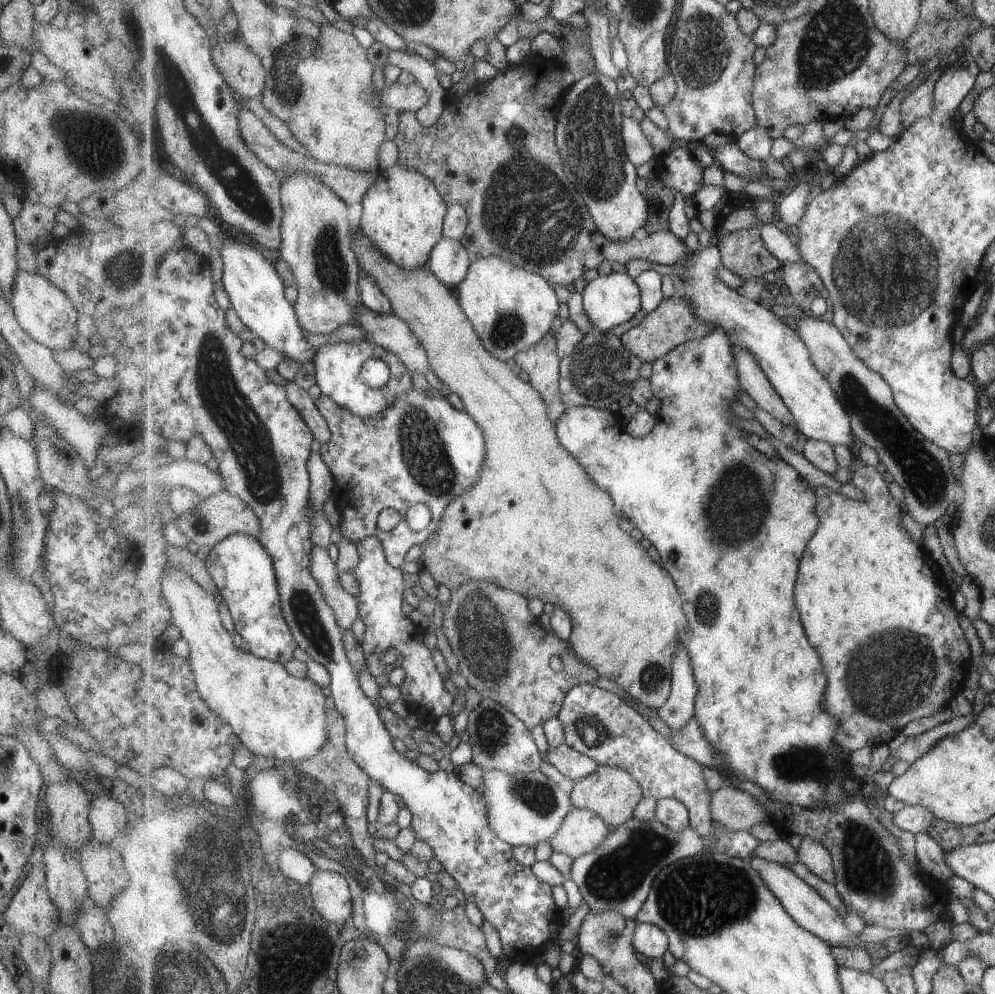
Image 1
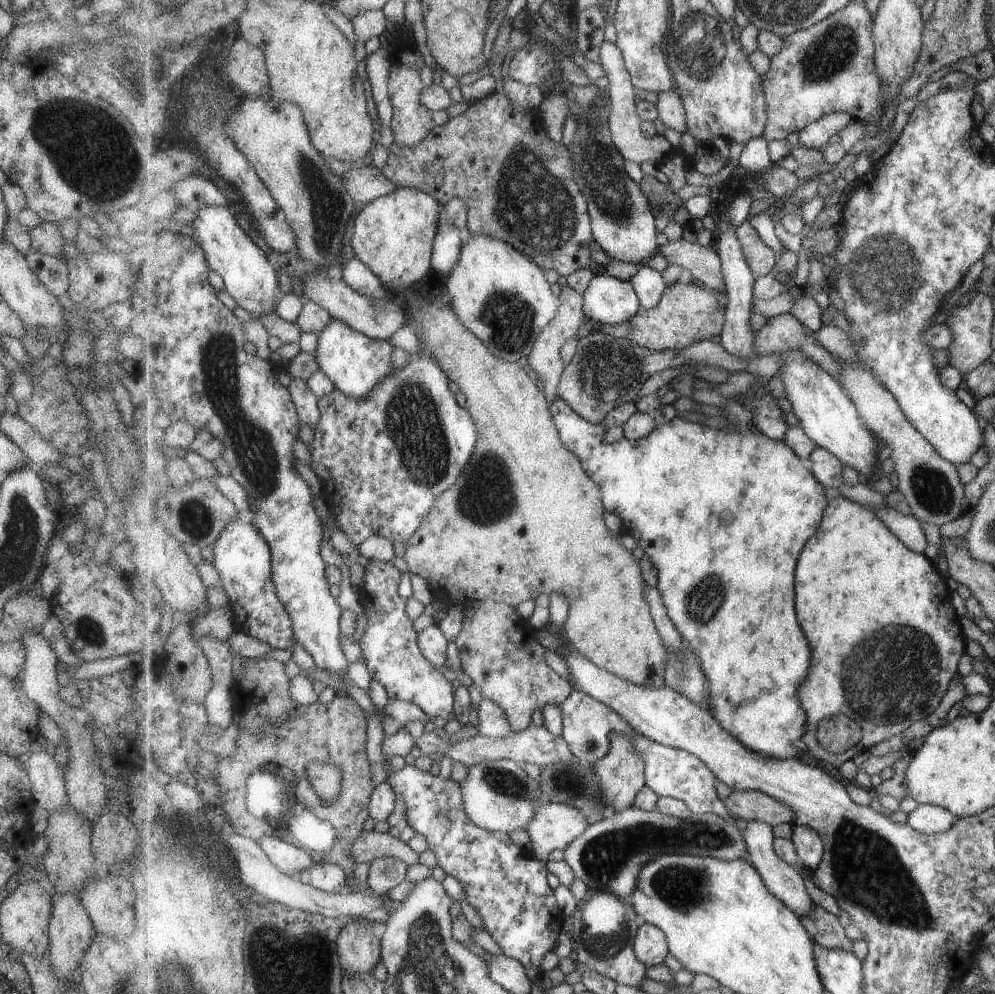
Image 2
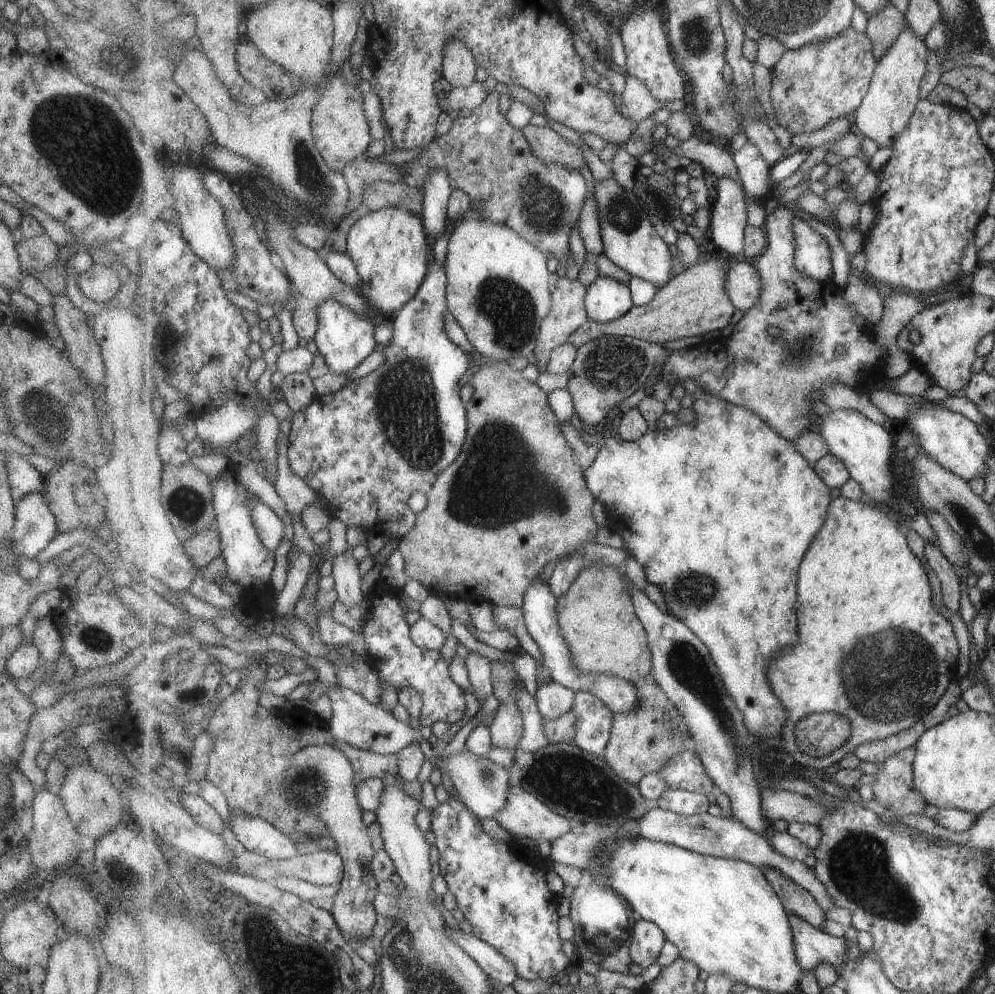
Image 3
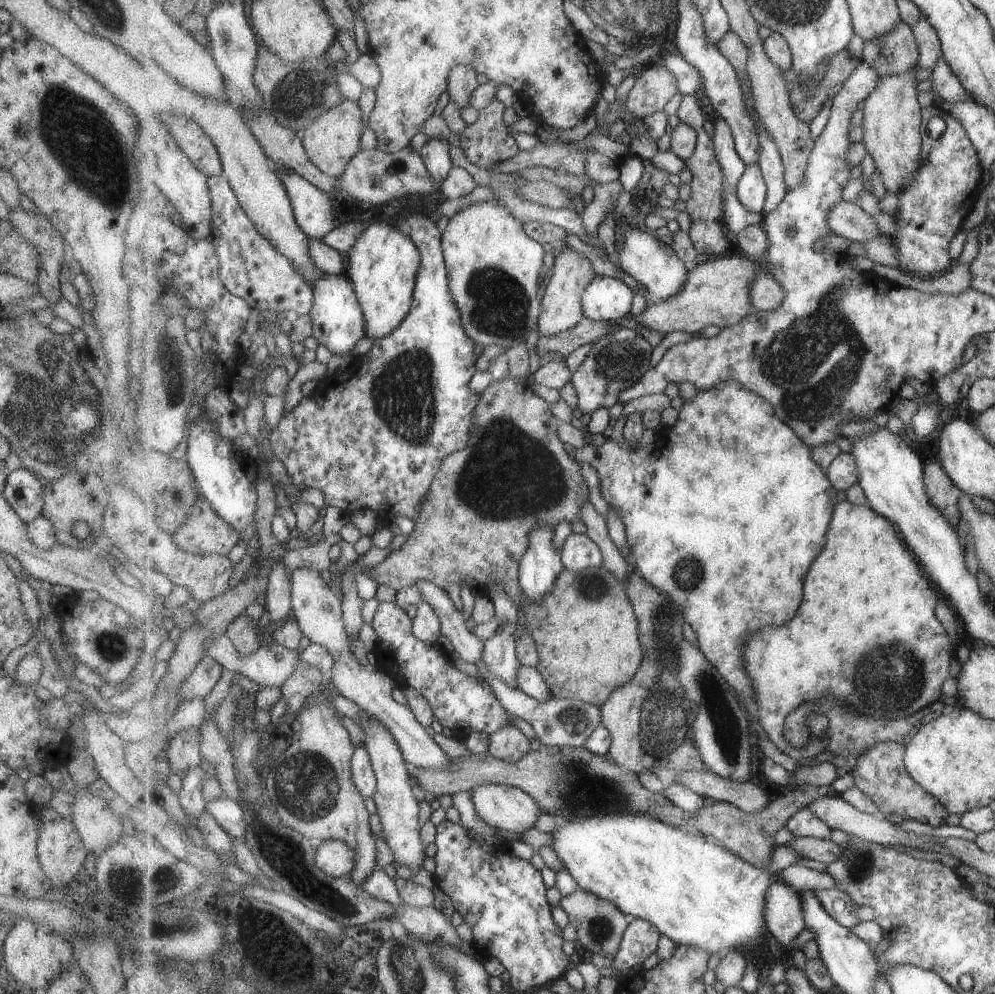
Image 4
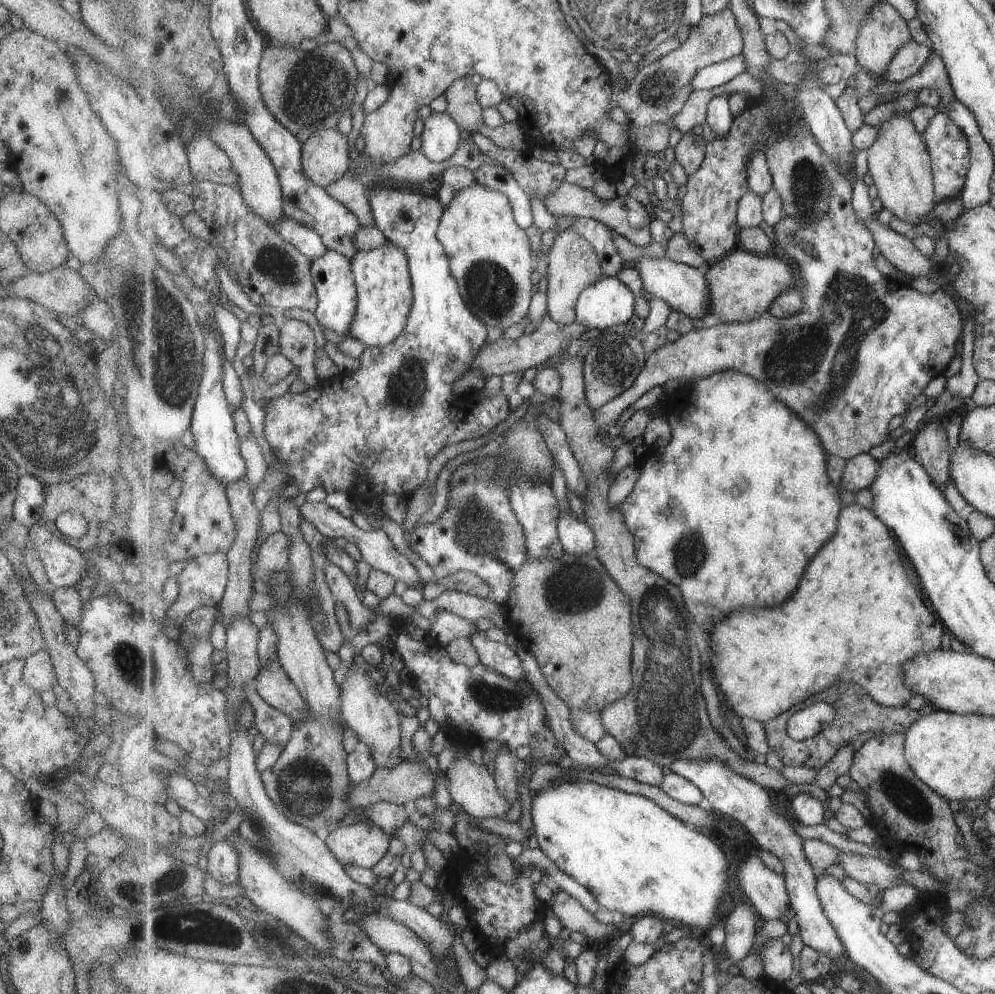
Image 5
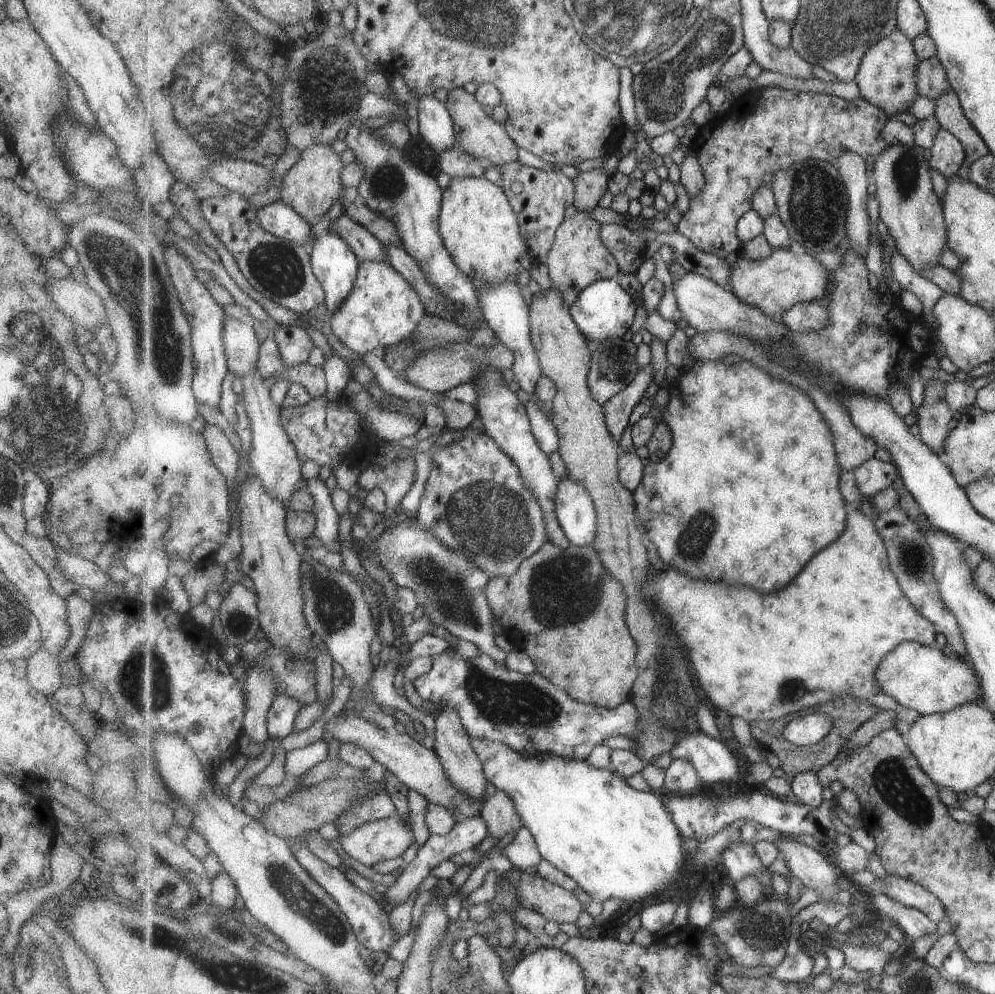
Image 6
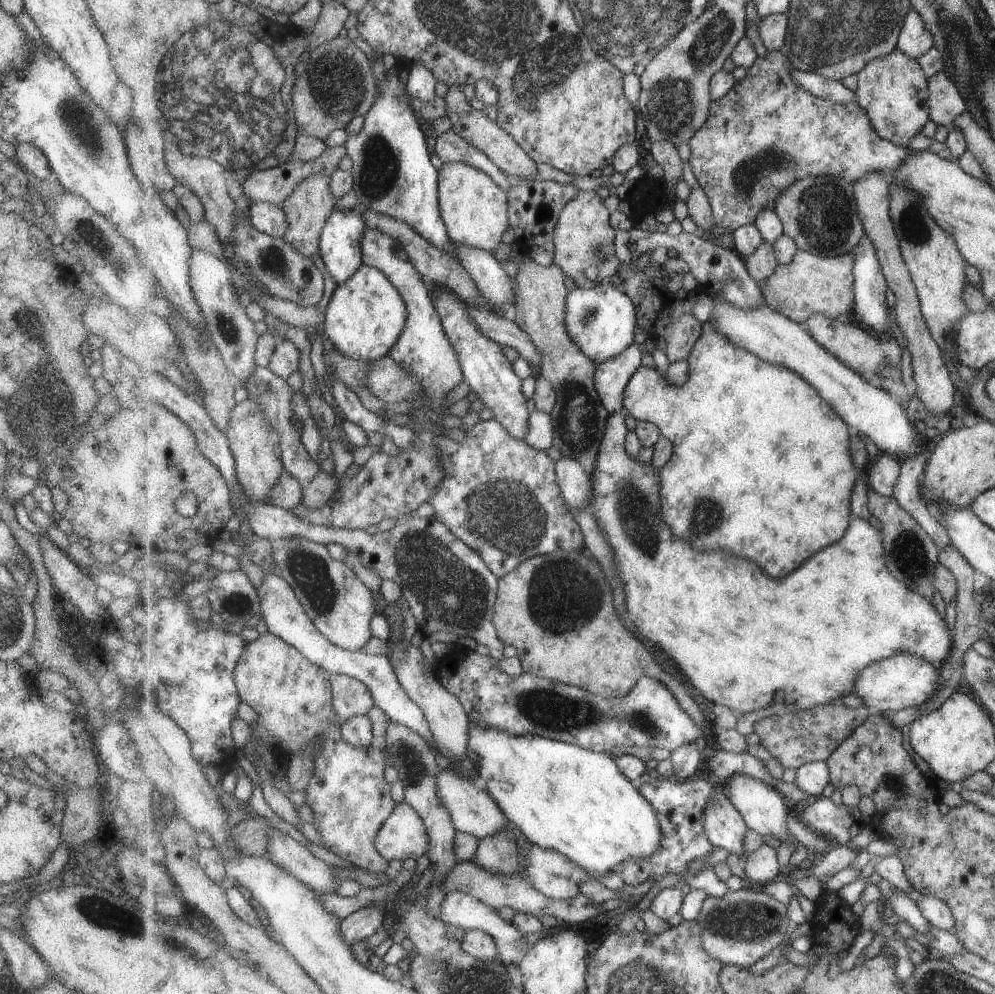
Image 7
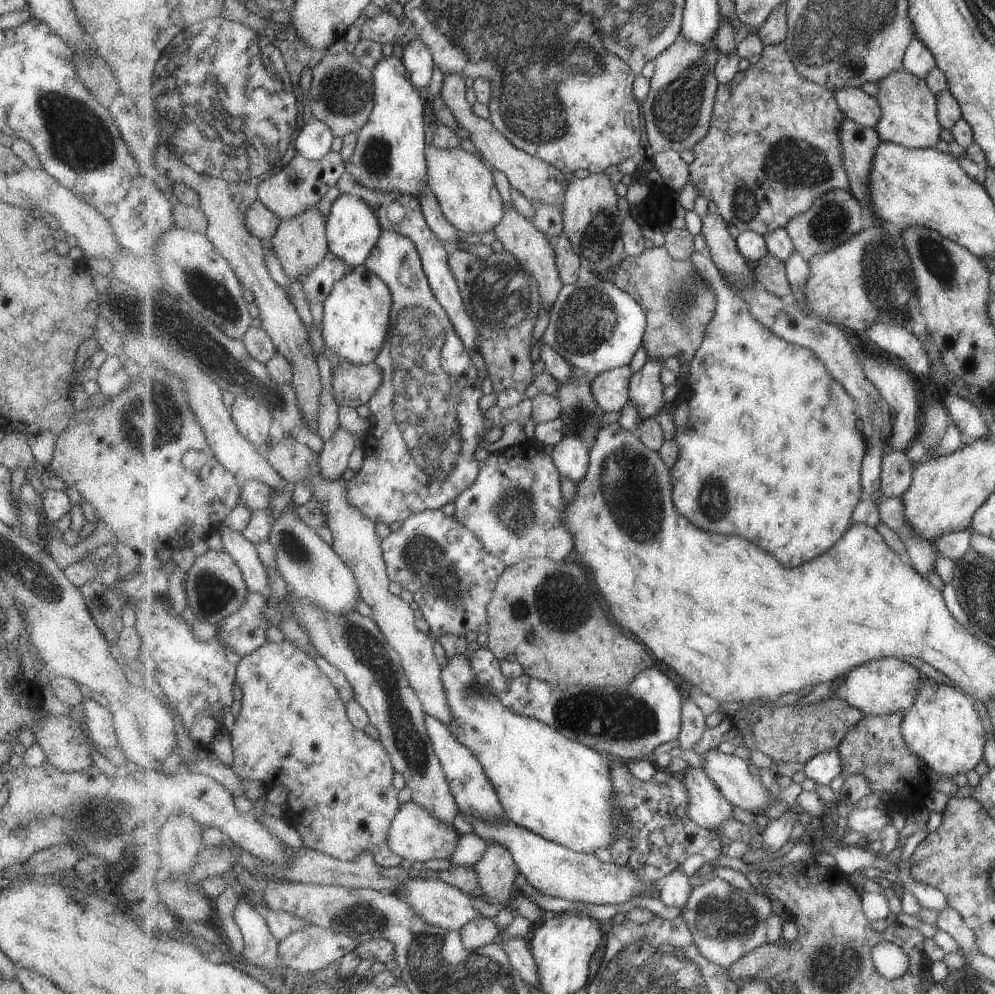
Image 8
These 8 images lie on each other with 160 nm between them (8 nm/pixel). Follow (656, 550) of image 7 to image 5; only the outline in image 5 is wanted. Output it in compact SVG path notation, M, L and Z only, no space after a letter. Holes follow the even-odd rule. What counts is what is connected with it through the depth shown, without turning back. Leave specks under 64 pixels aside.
M826 157L824 167L834 186L830 196L830 212L823 220L809 225L786 216L774 230L779 246L799 266L801 290L806 300L804 310L788 319L778 319L767 311L761 318L752 321L692 329L676 341L668 342L647 358L644 371L631 388L595 411L599 425L604 429L613 428L621 414L645 392L672 378L689 380L735 369L763 381L780 401L807 421L822 438L829 456L853 459L890 438L891 418L909 412L909 406L915 402L913 398L927 388L927 383L945 374L947 362L955 356L955 344L961 336L964 322L961 322L959 308L945 290L921 294L910 285L891 280L877 270L874 261L878 252L875 235L857 218L851 206L855 177L843 175L830 157ZM799 240L810 244L812 251L807 252ZM851 503L842 508L839 532L835 536L835 540L831 540L831 544L825 544L825 548L819 550L819 554L811 560L799 590L791 596L791 602L779 604L777 608L769 608L769 610L761 610L761 608L741 608L737 612L731 612L725 620L721 620L719 624L715 624L713 634L711 634L711 650L715 654L715 678L716 686L724 693L726 701L730 708L740 717L744 719L753 719L762 723L769 722L783 712L787 712L791 706L799 702L803 702L808 696L819 694L834 684L849 681L862 686L879 704L888 707L904 707L905 702L915 696L914 692L905 684L904 677L900 666L909 659L912 659L917 653L930 653L941 648L941 638L947 631L944 622L935 615L929 606L921 599L923 592L913 586L910 576L908 575L905 565L902 563L900 544L897 544L897 538L891 530L877 515L873 508L865 508L859 503Z

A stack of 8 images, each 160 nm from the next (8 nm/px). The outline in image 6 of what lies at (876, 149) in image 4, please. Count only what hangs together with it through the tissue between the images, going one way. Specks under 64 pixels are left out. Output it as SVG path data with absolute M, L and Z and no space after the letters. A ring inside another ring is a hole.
M893 145L870 165L876 184L879 218L887 226L895 247L918 274L928 267L937 267L943 250L949 247L944 206L933 188L931 167L923 153L924 150L915 145L912 148Z

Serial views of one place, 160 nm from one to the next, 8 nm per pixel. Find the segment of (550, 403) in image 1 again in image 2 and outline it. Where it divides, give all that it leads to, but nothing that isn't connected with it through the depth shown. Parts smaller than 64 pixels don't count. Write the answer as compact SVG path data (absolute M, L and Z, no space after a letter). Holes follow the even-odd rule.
M564 285L561 288L561 304L558 310L558 315L543 329L539 335L538 342L534 344L534 350L527 357L529 360L529 367L537 373L538 383L540 383L542 390L546 392L548 400L552 400L559 395L558 388L564 373L566 364L562 359L562 348L566 346L567 341L572 338L577 338L583 321L586 318L584 311L584 296L579 294L571 288L571 286Z

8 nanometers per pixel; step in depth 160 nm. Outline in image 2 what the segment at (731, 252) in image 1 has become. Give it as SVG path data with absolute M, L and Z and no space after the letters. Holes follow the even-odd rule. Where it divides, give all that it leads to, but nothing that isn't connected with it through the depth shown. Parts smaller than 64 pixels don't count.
M747 221L738 226L737 234L743 245L747 262L756 276L769 274L777 264L778 252L775 252Z

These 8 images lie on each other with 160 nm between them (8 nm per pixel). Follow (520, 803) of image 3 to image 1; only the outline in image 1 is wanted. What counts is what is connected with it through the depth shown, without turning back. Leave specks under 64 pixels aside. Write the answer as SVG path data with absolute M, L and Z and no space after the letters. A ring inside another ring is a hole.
M573 807L548 842L553 851L563 852L576 859L603 842L611 832L607 825L596 812Z

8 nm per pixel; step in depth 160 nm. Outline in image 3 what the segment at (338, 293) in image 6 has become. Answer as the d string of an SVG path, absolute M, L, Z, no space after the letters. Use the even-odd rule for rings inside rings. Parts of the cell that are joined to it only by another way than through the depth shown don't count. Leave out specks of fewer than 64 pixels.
M338 300L322 302L317 306L316 312L319 324L314 339L317 341L319 353L325 357L333 372L347 375L375 350L375 346L377 346L376 324Z

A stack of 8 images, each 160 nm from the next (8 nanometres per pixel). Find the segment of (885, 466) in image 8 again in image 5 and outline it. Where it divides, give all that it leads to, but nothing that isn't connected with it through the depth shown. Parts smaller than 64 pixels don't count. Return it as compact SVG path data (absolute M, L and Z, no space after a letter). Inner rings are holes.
M868 453L854 456L849 459L841 484L841 491L851 491L856 494L863 489L868 489L878 477L880 462Z

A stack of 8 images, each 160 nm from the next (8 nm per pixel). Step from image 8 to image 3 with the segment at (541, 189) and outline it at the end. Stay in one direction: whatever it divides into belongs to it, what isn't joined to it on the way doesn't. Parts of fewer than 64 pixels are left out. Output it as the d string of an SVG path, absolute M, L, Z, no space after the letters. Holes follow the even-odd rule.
M452 39L444 51L444 78L452 88L471 86L479 67L472 50L462 41Z

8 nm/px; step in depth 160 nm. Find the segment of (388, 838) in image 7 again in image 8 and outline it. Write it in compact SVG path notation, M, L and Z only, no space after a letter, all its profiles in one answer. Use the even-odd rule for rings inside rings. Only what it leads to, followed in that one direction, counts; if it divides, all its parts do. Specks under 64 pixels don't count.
M413 800L402 804L390 828L390 847L404 859L429 862L429 860L448 860L458 850L461 833L454 823L439 820L429 809Z

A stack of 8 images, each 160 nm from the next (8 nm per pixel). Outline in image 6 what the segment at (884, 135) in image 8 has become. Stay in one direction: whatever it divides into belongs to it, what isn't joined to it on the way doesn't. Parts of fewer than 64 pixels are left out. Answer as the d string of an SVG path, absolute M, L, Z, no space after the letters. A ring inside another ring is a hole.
M898 28L891 33L891 36L871 47L863 57L862 66L855 80L860 96L883 109L889 118L894 118L898 112L908 112L920 95L918 91L919 63L920 58L914 40Z

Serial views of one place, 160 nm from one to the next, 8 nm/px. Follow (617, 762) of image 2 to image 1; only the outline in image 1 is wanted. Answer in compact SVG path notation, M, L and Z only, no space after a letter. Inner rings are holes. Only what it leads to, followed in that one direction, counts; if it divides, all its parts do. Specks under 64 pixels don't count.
M599 765L594 773L577 782L571 794L575 808L596 812L611 828L620 827L633 817L635 807L644 797L642 784L639 784L632 772L619 765Z

